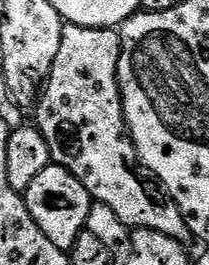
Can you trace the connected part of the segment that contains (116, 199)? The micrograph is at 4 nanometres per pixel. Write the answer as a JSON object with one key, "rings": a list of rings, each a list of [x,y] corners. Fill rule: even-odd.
{"rings":[[[66,24],[60,52],[37,100],[36,125],[48,140],[51,163],[72,172],[88,188],[94,202],[108,204],[134,230],[160,232],[176,242],[189,243],[192,235],[180,208],[162,189],[161,182],[140,165],[126,129],[118,87],[121,51],[122,36],[117,29]]]}

